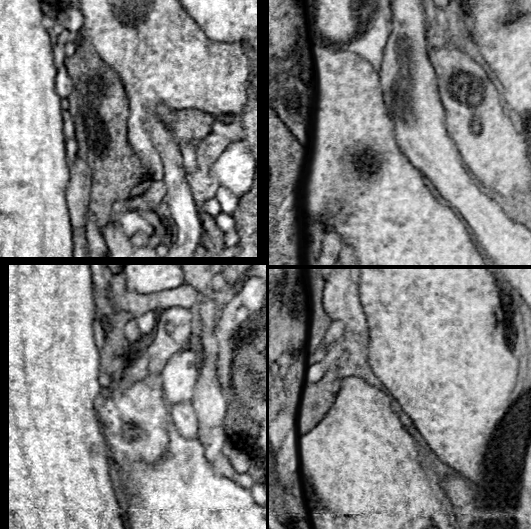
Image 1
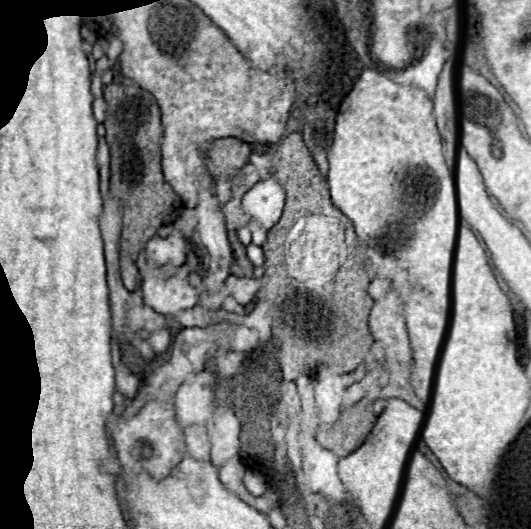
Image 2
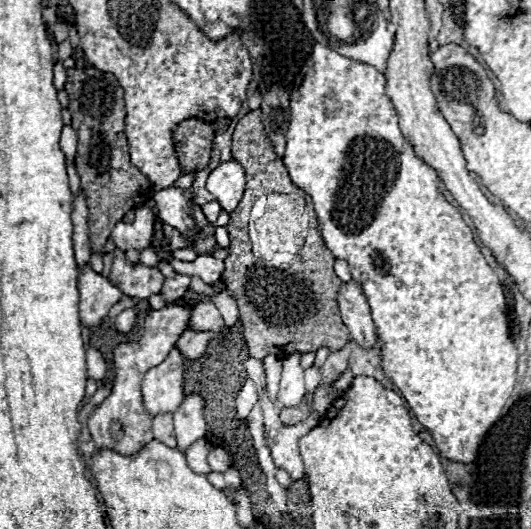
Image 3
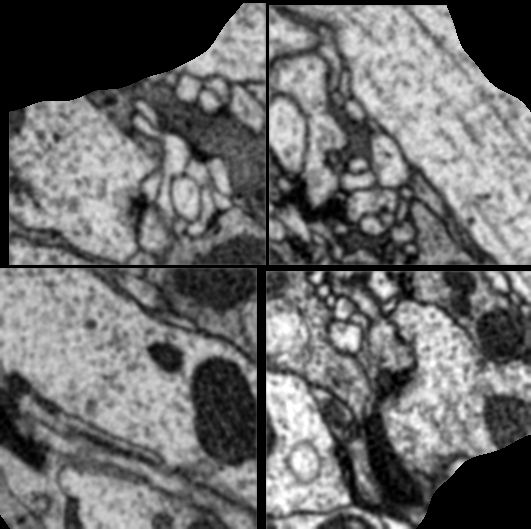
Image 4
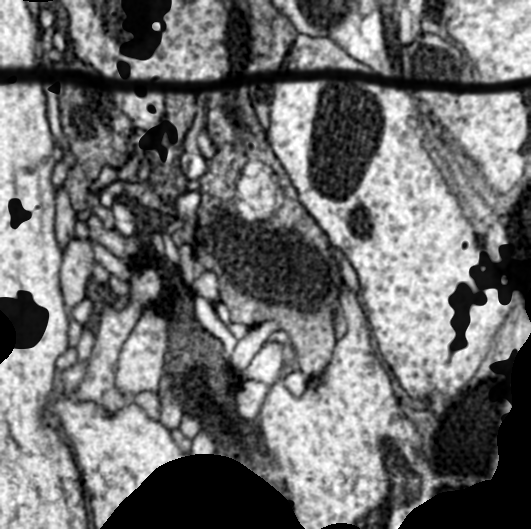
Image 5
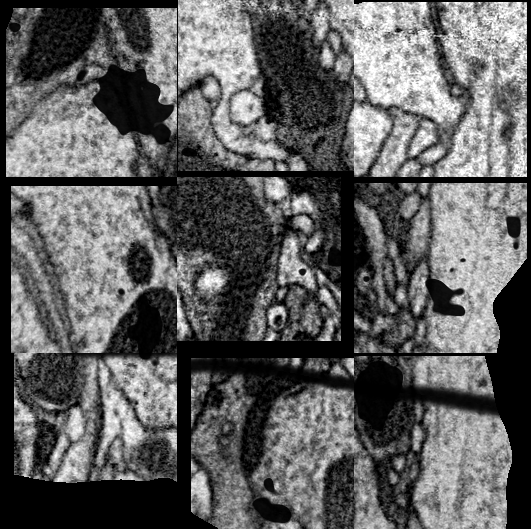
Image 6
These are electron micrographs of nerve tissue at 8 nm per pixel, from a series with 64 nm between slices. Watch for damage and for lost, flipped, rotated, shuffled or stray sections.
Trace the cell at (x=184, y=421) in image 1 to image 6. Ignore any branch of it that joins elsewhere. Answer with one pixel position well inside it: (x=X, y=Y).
(x=354, y=88)

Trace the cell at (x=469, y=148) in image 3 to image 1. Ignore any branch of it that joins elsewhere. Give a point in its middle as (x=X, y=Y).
(x=502, y=158)

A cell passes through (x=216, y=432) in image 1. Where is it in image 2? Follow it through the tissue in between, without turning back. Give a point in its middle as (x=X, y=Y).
(x=231, y=473)

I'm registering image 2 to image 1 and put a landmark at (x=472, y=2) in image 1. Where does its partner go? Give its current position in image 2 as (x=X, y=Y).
(x=486, y=24)

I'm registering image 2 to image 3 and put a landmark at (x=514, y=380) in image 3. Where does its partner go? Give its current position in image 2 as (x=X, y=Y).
(x=525, y=404)

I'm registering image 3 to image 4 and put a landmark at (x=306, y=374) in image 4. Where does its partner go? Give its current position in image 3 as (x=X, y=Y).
(x=279, y=176)

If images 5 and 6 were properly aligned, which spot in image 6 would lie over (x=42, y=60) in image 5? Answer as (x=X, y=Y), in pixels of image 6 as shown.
(x=410, y=461)

